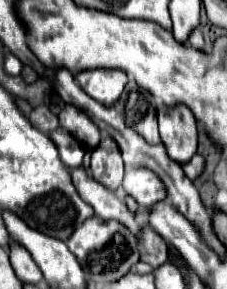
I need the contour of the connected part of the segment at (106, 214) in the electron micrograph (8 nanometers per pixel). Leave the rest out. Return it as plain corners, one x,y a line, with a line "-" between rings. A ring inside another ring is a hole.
82,166
72,170
72,180
74,180
82,200
86,200
94,208
98,218
102,218
102,220
118,220
120,224
130,228
130,232
138,238
138,232
142,230
142,226
134,220
134,214
128,212
126,204
120,200
120,196
116,192
104,188
96,180
92,180
92,176
88,176

